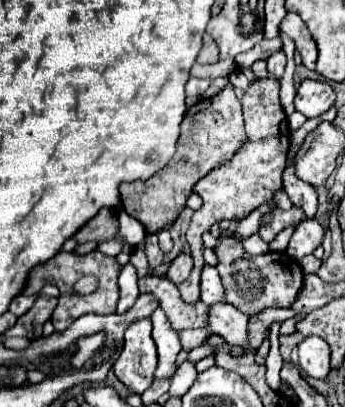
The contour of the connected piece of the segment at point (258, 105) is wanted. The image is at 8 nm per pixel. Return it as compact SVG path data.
M263 78L249 82L249 88L245 90L241 98L243 106L243 118L245 118L245 144L235 152L231 160L225 164L219 164L215 172L209 172L203 180L199 180L193 186L193 192L203 198L203 208L193 214L193 220L187 230L187 242L191 248L191 256L195 260L195 268L191 276L177 284L183 300L187 304L195 304L199 300L199 284L201 284L201 268L205 266L203 260L203 232L211 232L215 224L221 220L243 220L253 210L257 210L263 202L267 202L277 188L281 188L281 172L285 168L287 160L287 148L291 144L289 124L287 116L279 102L279 80L275 78Z

